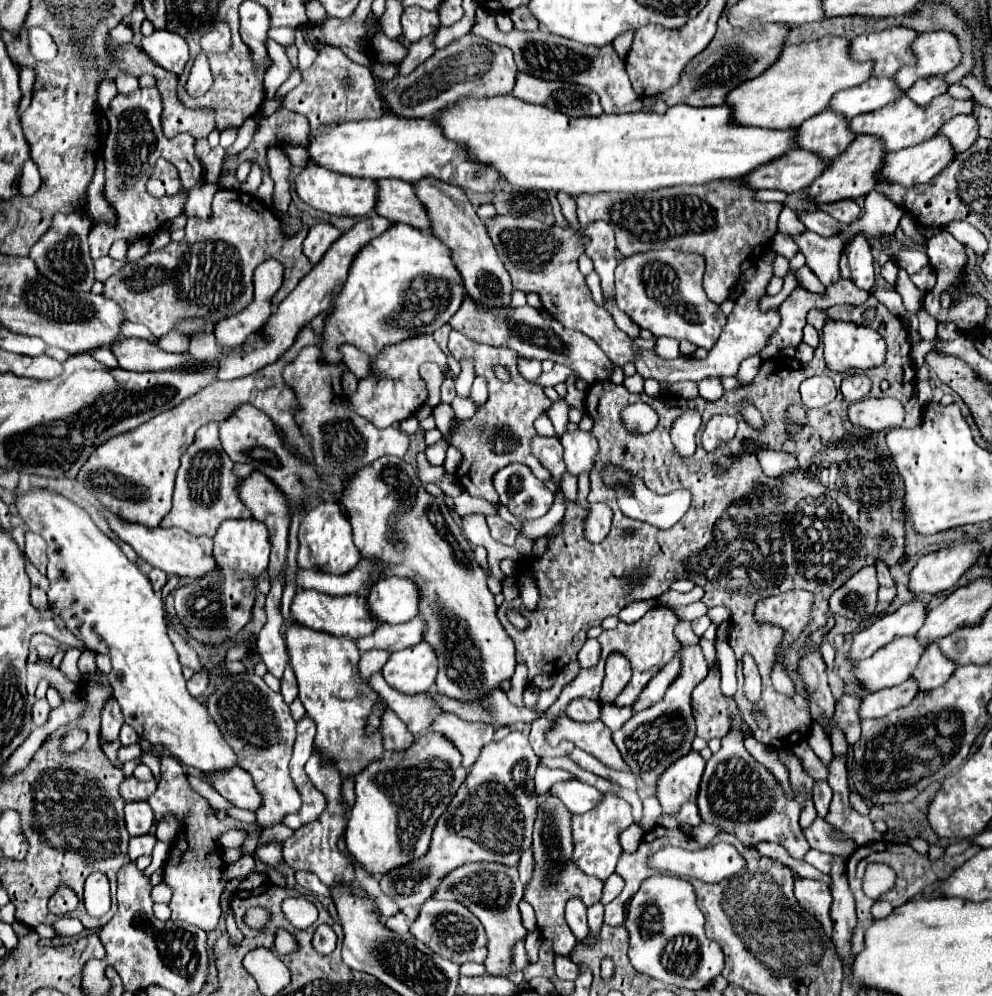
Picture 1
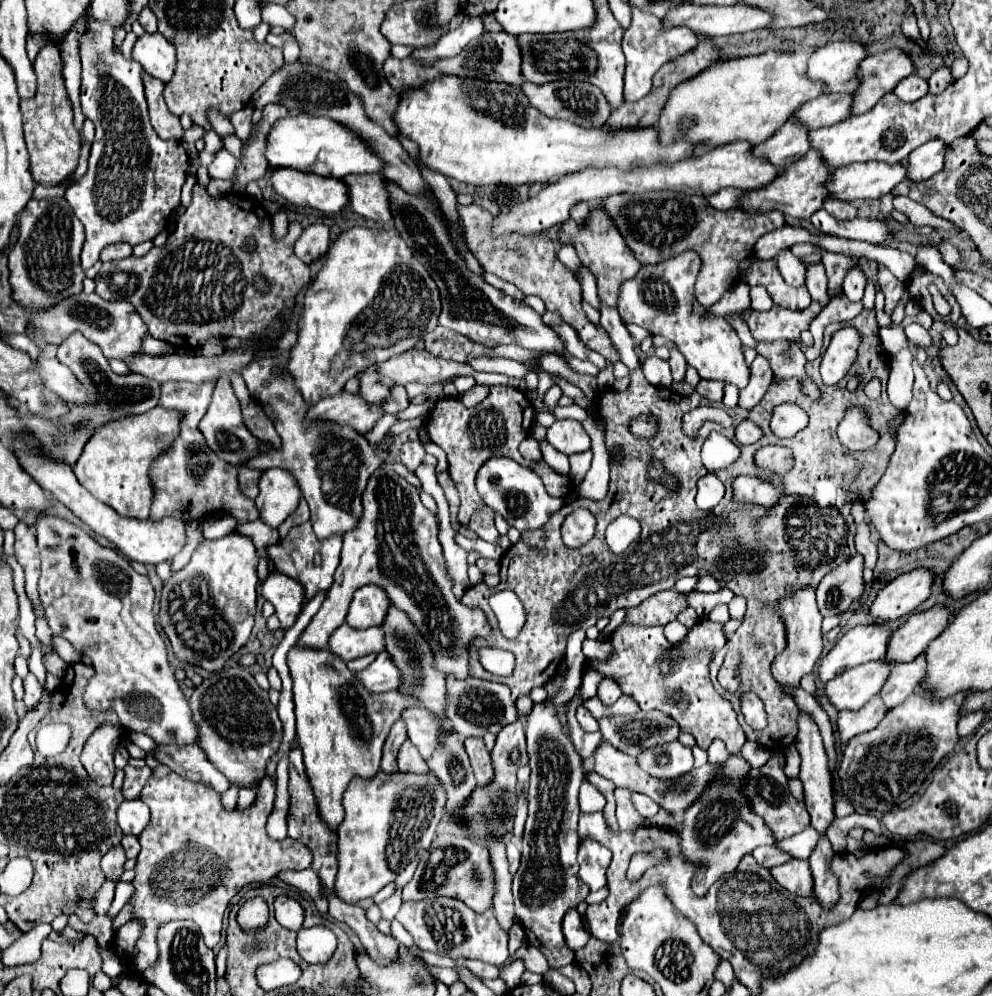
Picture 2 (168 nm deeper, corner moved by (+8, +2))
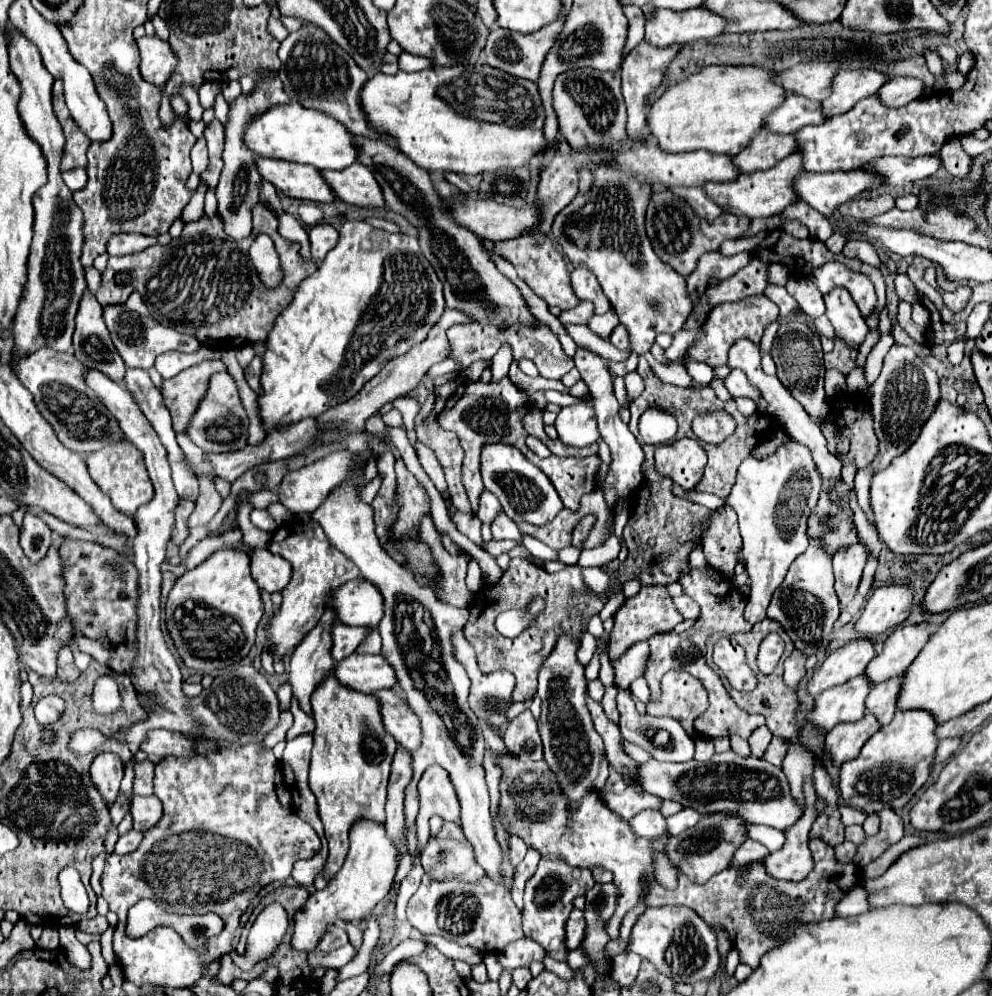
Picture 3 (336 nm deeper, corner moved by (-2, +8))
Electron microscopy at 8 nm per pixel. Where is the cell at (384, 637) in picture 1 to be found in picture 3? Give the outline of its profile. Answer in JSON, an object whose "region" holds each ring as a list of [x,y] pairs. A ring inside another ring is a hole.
{"region":[[[335,621],[333,627],[331,627],[331,639],[333,639],[333,645],[331,645],[331,657],[335,661],[341,661],[345,657],[349,657],[357,645],[361,643],[361,639],[365,639],[365,627],[349,627],[345,623],[339,623]]]}

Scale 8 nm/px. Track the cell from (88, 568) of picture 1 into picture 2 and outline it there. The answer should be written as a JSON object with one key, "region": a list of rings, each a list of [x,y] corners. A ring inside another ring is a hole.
{"region":[[[39,515],[35,521],[35,535],[41,549],[39,599],[51,633],[65,637],[75,649],[93,661],[95,677],[89,681],[85,691],[87,707],[113,709],[125,731],[145,733],[157,745],[199,745],[199,729],[193,721],[189,701],[173,675],[167,661],[167,647],[155,627],[155,591],[149,577],[133,571],[125,555],[99,545],[79,525],[57,515]]]}

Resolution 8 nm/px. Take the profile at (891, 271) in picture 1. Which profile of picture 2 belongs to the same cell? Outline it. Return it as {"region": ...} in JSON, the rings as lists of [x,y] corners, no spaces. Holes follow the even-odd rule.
{"region":[[[879,269],[877,283],[879,283],[879,289],[885,295],[885,313],[891,315],[893,307],[897,305],[899,297],[903,295],[903,285],[901,285],[901,281],[889,269]]]}

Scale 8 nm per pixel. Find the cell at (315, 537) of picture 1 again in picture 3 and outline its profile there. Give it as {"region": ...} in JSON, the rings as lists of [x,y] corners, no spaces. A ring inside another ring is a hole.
{"region":[[[297,521],[297,523],[281,525],[273,533],[273,539],[269,543],[269,551],[287,559],[293,569],[291,581],[281,591],[283,603],[279,605],[275,615],[263,627],[265,637],[269,641],[269,649],[273,651],[273,655],[285,657],[285,653],[293,651],[301,643],[301,639],[317,625],[317,621],[321,619],[321,615],[325,611],[325,601],[329,599],[331,591],[335,587],[339,587],[341,583],[357,579],[359,571],[351,559],[347,559],[341,551],[337,551],[327,541],[321,525],[313,523],[313,521],[311,523]]]}

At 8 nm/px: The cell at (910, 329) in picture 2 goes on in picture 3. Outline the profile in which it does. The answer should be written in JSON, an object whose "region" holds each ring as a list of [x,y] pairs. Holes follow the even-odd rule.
{"region":[[[913,301],[913,313],[911,313],[911,317],[921,327],[925,327],[925,323],[929,323],[929,313],[925,311],[925,307],[921,307],[919,301]]]}

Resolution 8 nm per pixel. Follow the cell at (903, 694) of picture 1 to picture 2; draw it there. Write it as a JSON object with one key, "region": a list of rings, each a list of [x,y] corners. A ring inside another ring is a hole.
{"region":[[[881,695],[871,697],[871,701],[867,705],[863,705],[863,709],[857,711],[839,711],[839,737],[841,741],[849,741],[851,737],[871,731],[873,727],[877,727],[877,723],[887,715],[887,707],[881,699]]]}

